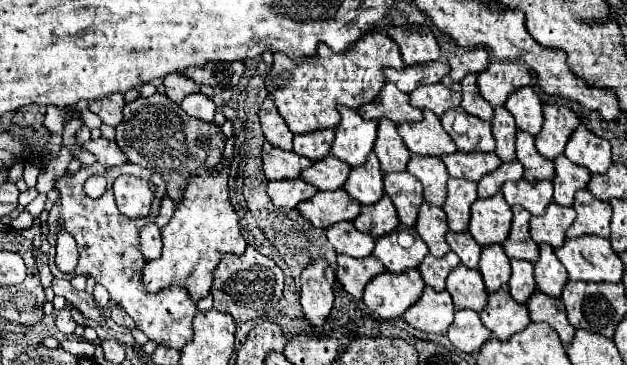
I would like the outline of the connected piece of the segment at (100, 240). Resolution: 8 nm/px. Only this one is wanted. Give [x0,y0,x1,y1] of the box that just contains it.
[48,165,196,349]

